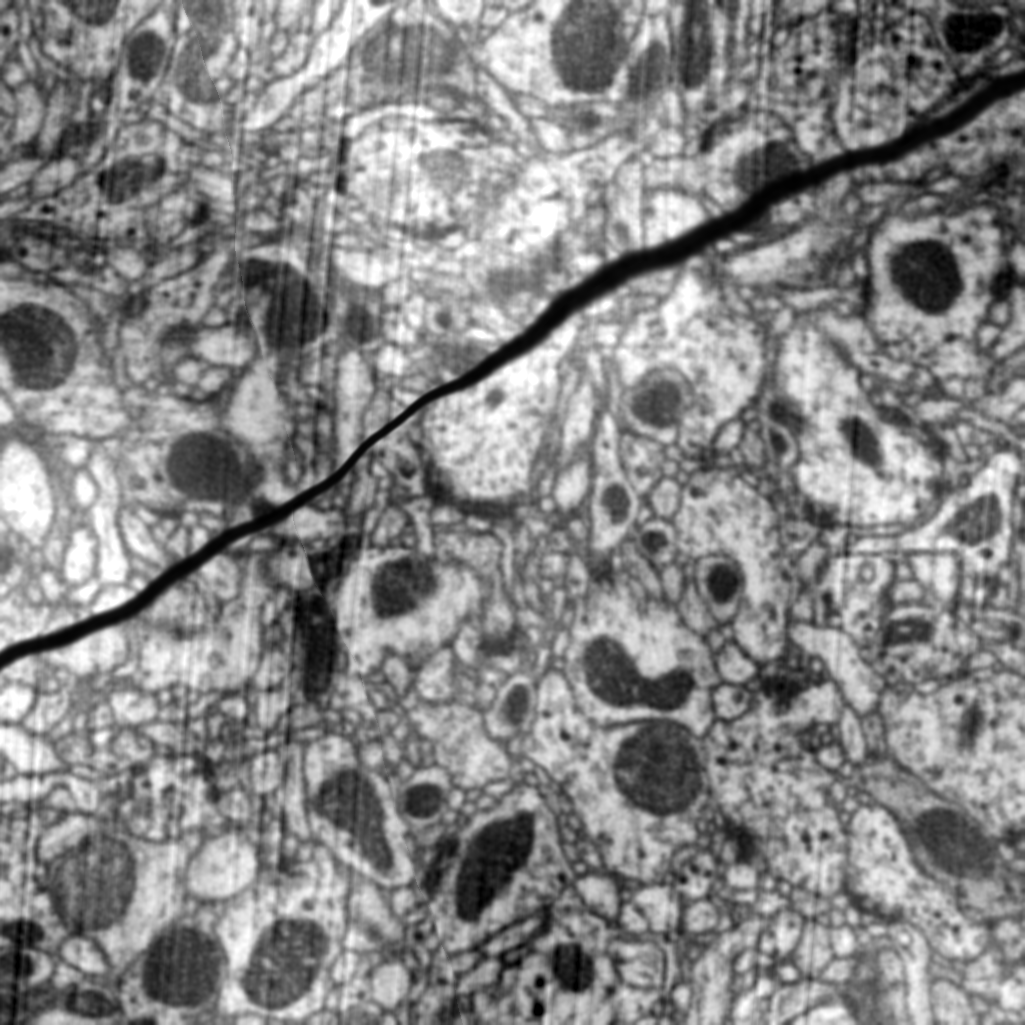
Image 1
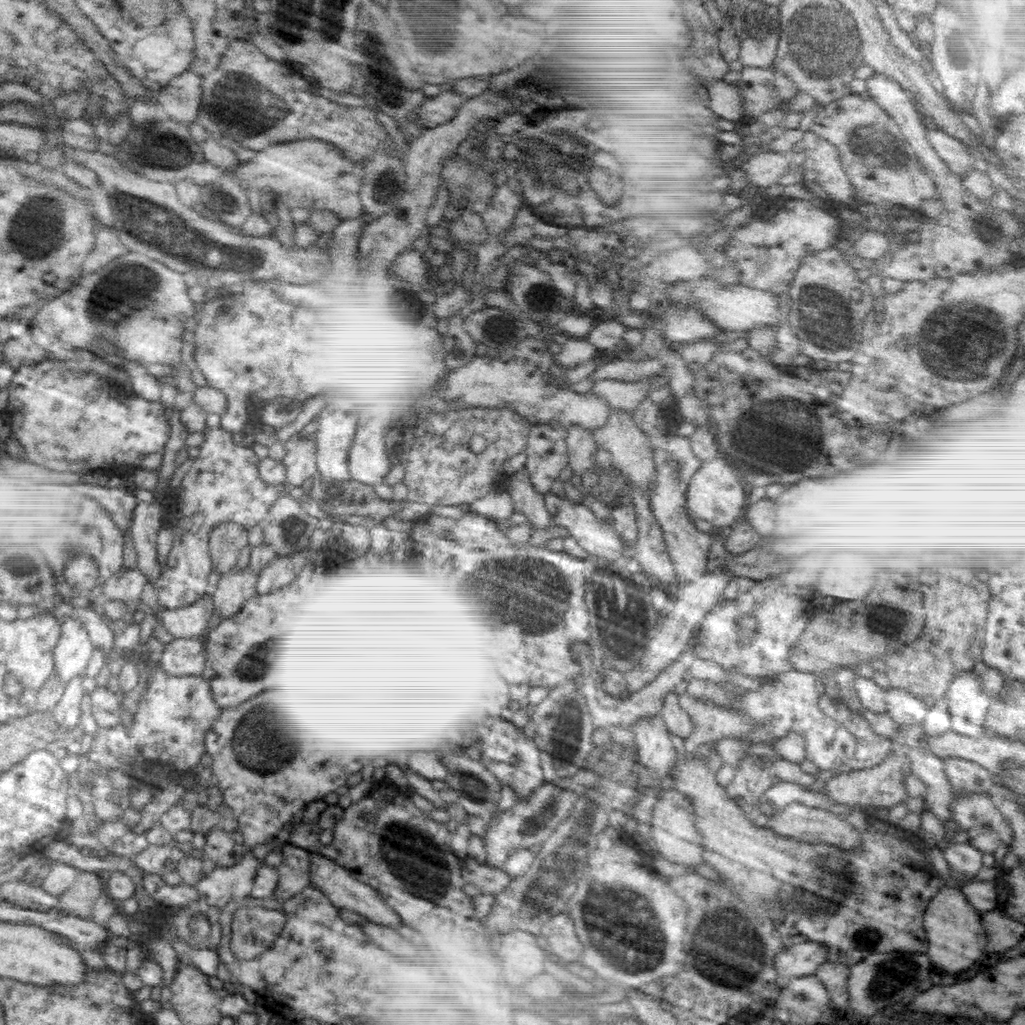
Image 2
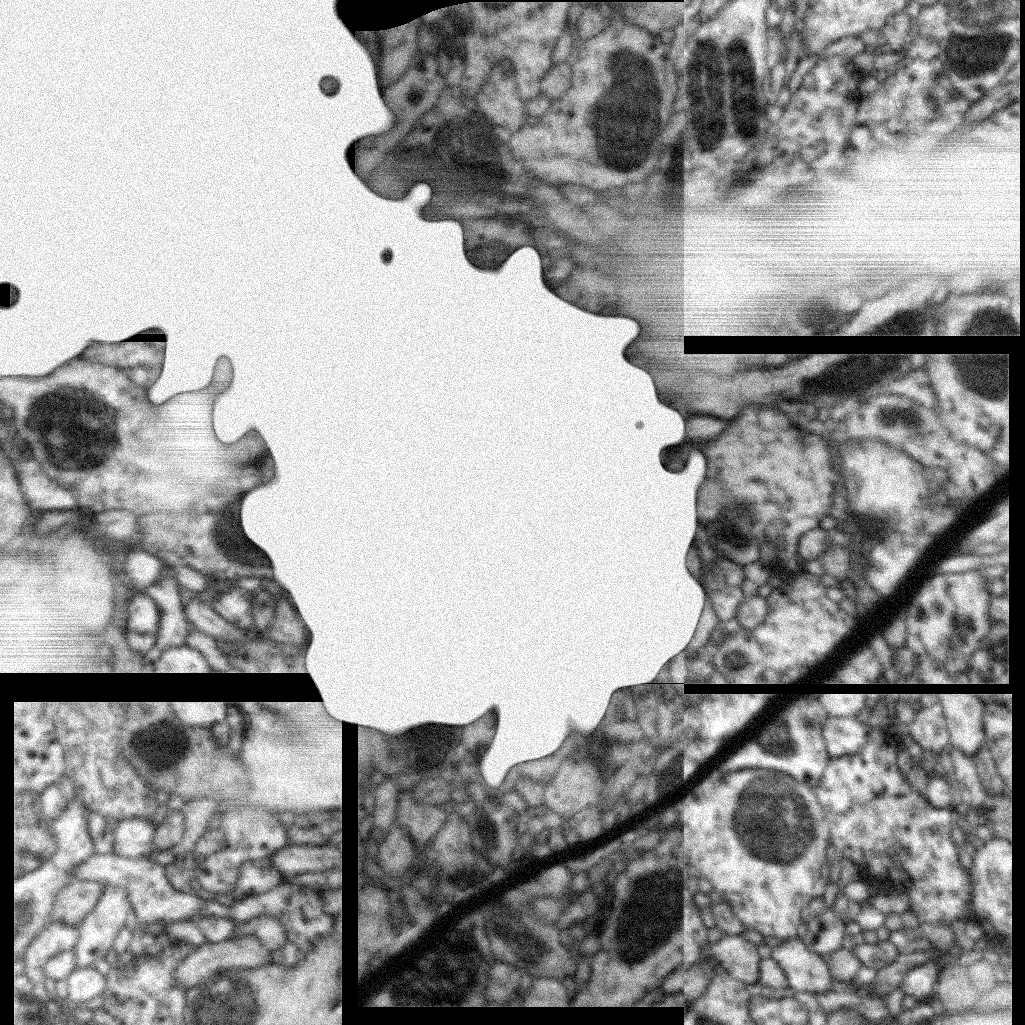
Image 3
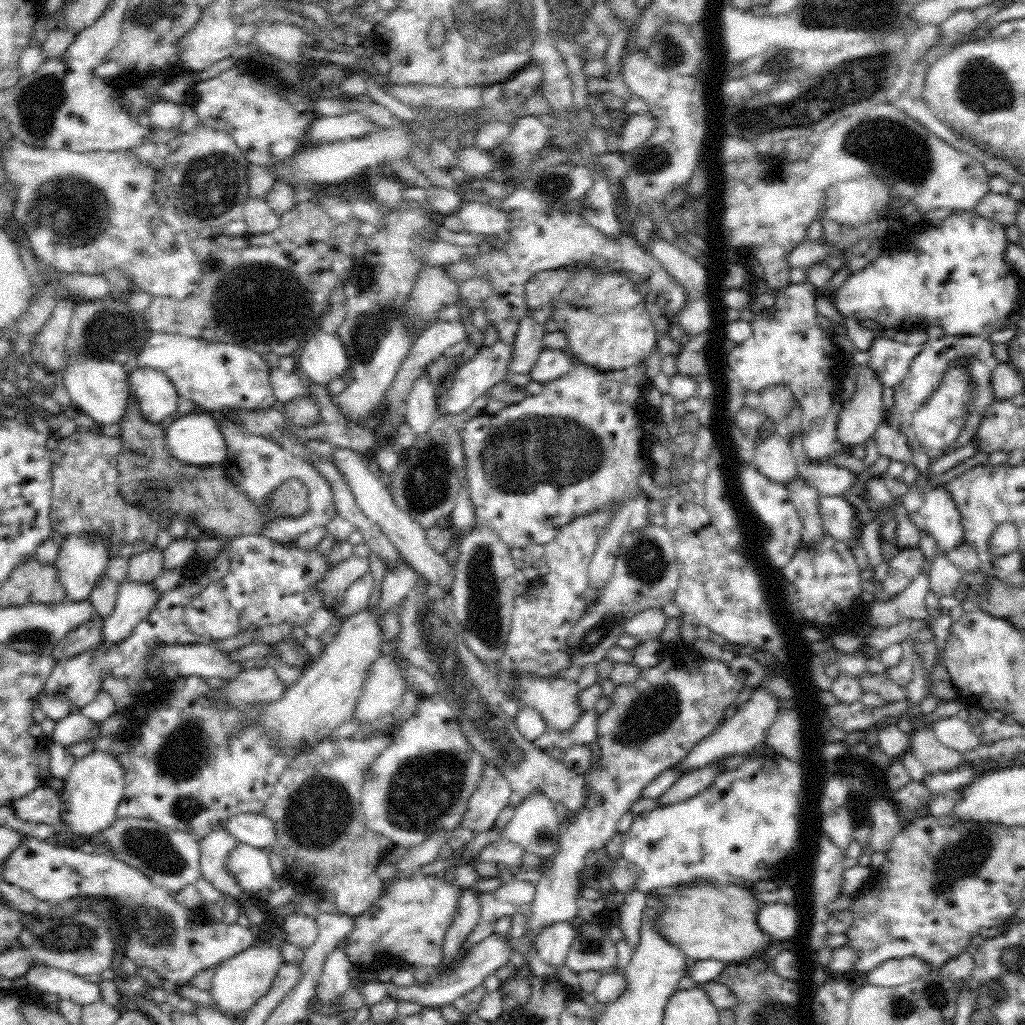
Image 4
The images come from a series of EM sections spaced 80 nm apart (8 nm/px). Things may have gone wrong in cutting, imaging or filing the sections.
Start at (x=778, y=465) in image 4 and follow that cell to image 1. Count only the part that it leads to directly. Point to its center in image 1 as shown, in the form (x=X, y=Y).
(x=695, y=614)

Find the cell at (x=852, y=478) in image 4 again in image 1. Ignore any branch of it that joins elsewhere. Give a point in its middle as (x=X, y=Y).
(x=736, y=668)

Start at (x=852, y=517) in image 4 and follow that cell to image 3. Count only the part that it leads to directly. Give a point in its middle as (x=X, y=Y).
(x=841, y=736)

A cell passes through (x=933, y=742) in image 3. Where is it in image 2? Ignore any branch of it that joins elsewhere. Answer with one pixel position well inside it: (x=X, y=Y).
(x=100, y=636)

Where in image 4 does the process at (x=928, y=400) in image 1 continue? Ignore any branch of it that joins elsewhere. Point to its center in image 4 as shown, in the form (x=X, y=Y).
(x=1002, y=209)

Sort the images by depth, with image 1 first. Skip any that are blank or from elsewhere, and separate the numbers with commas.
1, 3, 2, 4

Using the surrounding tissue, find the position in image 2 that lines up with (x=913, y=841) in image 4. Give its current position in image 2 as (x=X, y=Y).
(x=107, y=983)

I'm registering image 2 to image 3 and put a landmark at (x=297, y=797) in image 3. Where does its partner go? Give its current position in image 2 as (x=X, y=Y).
(x=753, y=668)

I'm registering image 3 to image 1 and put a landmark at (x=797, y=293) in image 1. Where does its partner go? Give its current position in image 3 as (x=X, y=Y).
(x=854, y=397)

